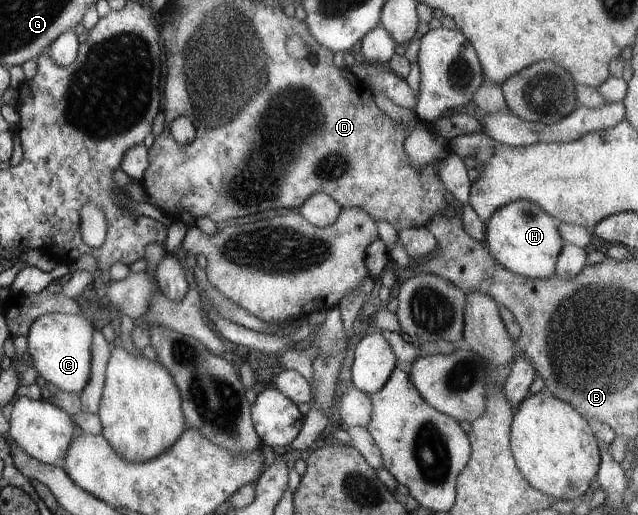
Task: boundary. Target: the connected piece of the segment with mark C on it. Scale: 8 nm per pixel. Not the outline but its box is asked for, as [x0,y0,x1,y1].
[26,312,93,393]

